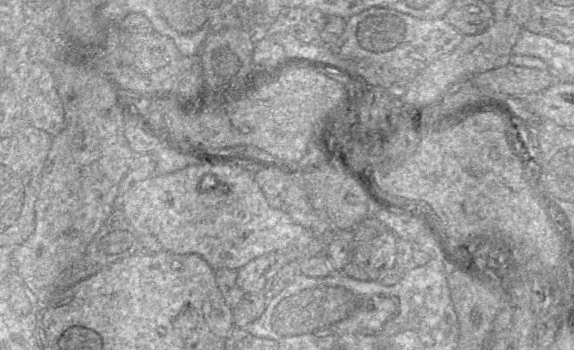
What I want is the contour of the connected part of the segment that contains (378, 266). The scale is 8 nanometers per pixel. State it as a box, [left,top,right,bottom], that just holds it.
[343,216,398,280]

